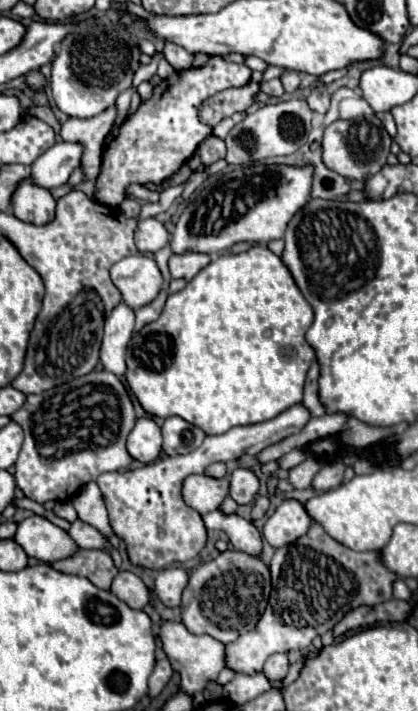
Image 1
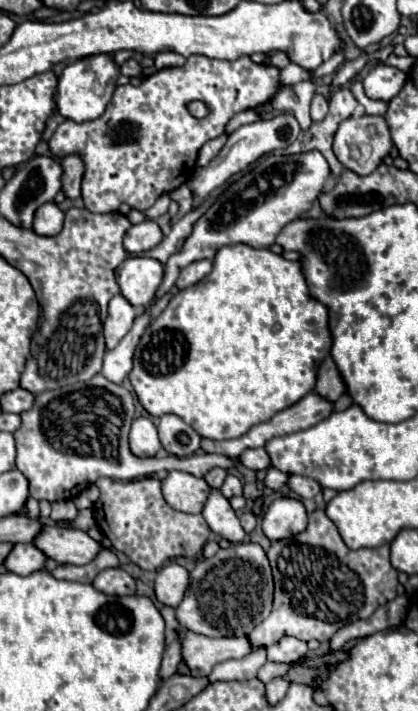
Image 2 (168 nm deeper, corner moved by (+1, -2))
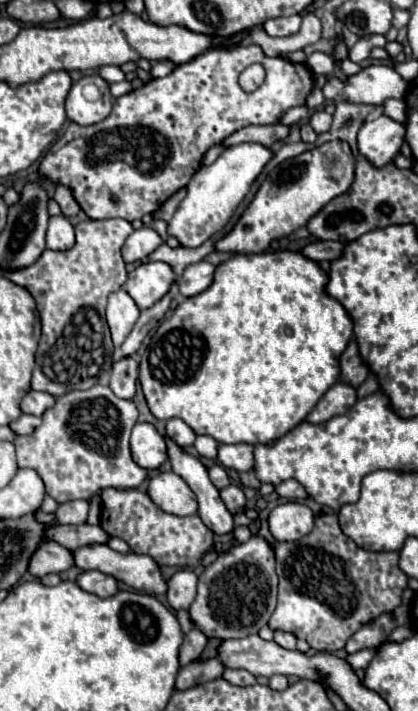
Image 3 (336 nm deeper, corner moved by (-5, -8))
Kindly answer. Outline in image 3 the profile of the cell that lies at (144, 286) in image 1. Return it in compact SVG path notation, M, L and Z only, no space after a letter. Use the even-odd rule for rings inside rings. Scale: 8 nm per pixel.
M144 262L128 274L124 284L126 292L140 310L154 306L172 286L174 272L166 262Z

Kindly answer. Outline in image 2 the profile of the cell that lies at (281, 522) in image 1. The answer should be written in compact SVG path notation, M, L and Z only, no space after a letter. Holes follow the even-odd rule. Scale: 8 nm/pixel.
M278 498L268 506L262 520L262 530L270 540L282 540L300 534L306 528L306 524L308 514L300 500Z

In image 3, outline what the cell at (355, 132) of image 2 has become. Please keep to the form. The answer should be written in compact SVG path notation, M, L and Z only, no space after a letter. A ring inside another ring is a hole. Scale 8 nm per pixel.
M380 116L362 124L358 132L358 154L372 166L382 168L396 158L402 142L402 124L388 116Z

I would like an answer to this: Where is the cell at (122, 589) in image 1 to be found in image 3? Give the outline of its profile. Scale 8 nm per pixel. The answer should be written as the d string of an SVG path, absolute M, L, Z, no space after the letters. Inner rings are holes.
M90 570L90 572L82 572L76 580L76 584L86 590L86 592L92 592L100 598L108 598L108 596L114 596L118 592L118 580L114 576L108 576L108 574L102 574L98 570Z

